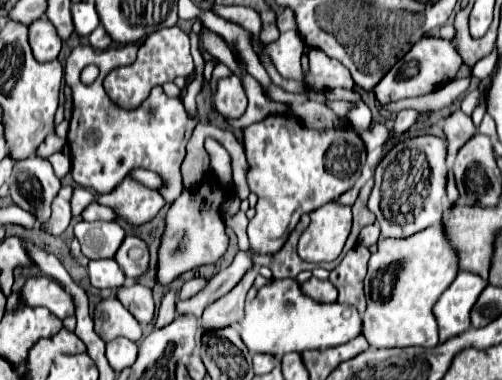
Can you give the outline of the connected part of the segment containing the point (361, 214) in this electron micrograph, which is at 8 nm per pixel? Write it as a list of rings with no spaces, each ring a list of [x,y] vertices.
[[[369,180],[369,182],[361,188],[357,202],[353,204],[353,228],[351,228],[351,234],[349,234],[349,240],[347,240],[347,244],[345,244],[343,254],[349,252],[349,250],[357,244],[357,238],[359,238],[361,228],[367,226],[367,224],[373,224],[373,222],[375,222],[373,212],[367,208],[367,200],[369,200],[371,190],[373,190],[373,180]]]

